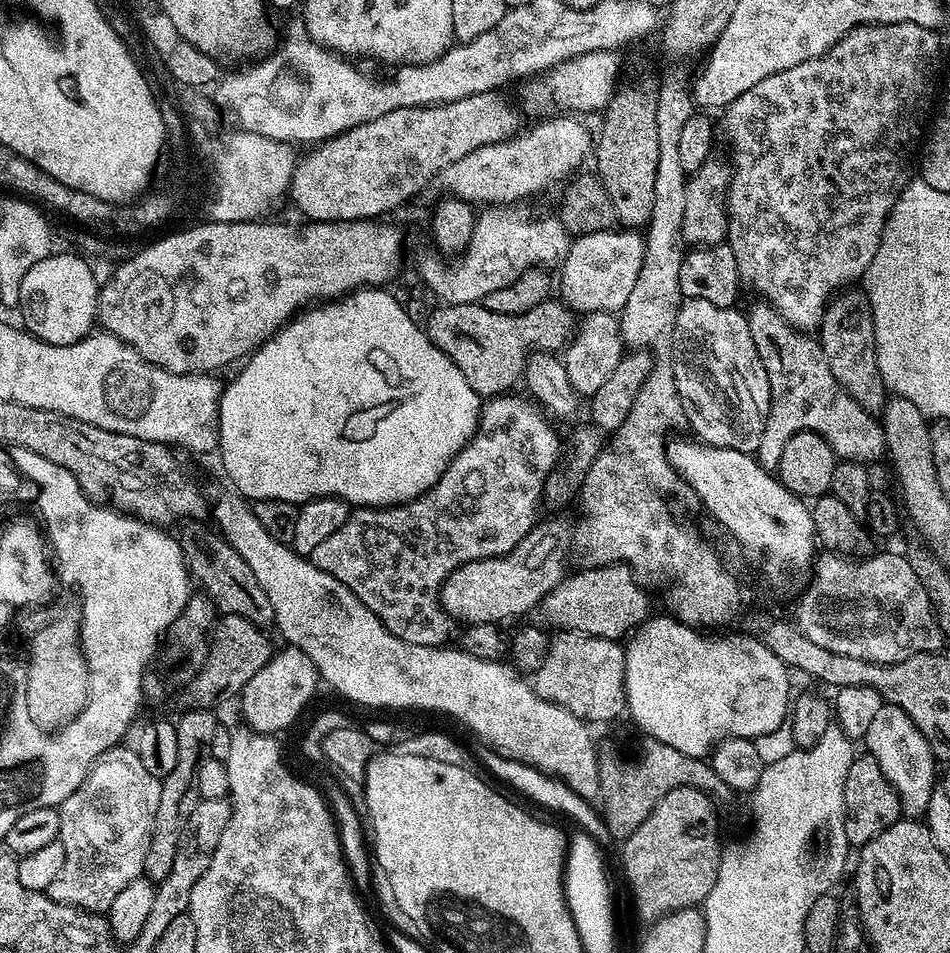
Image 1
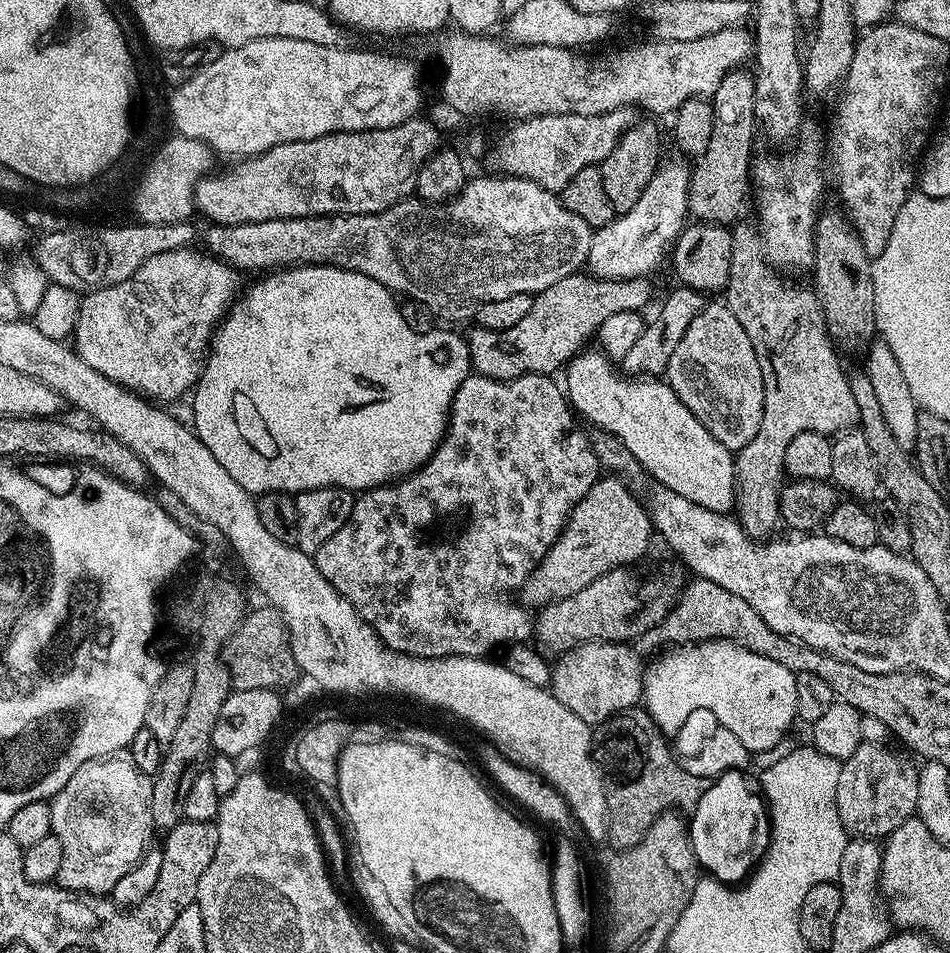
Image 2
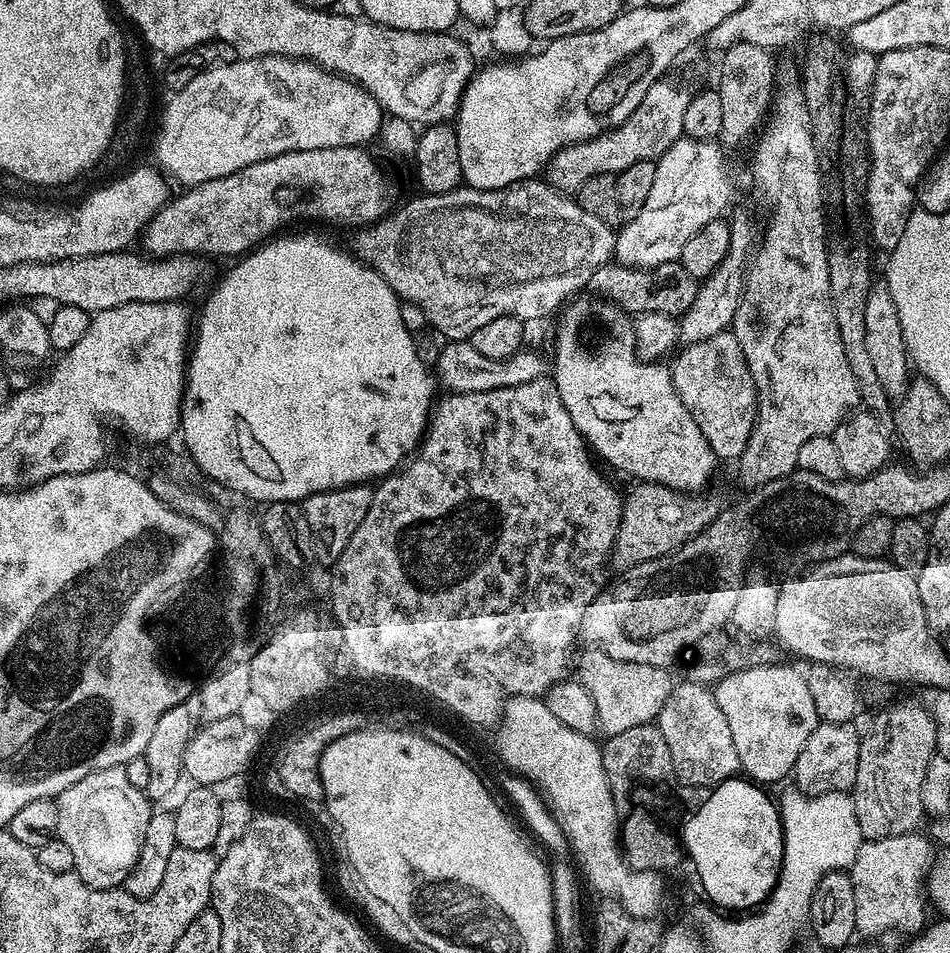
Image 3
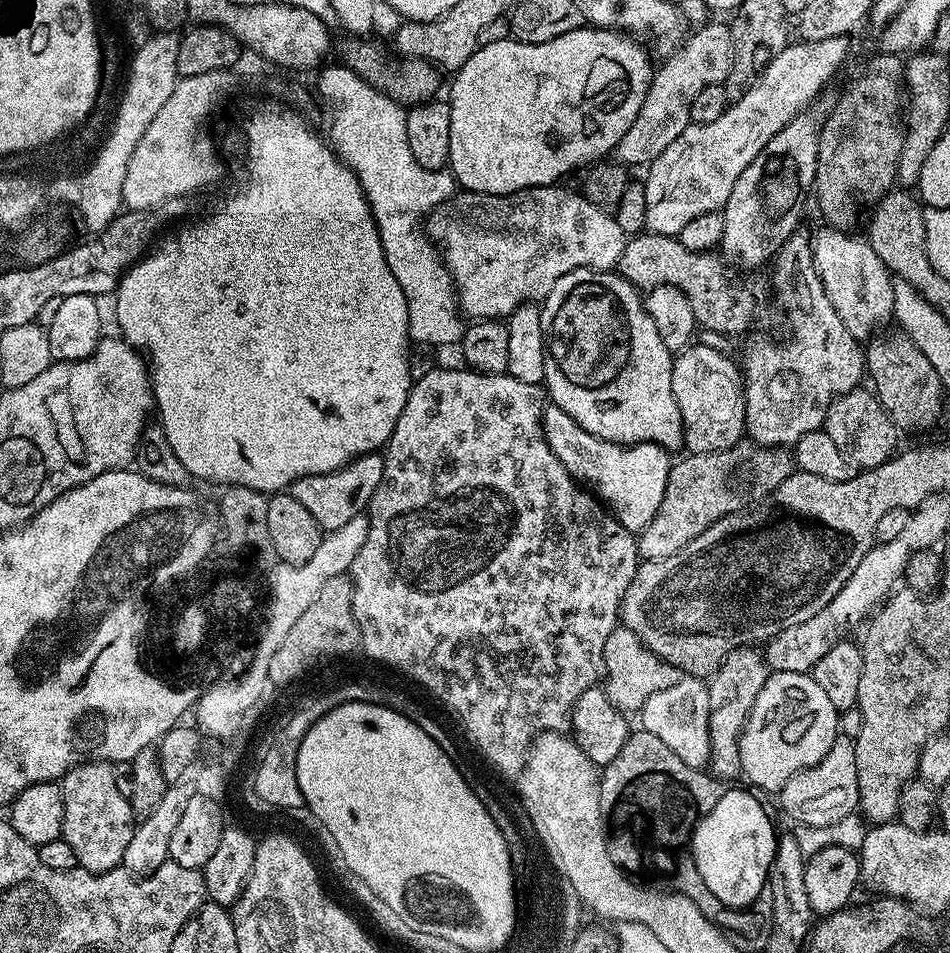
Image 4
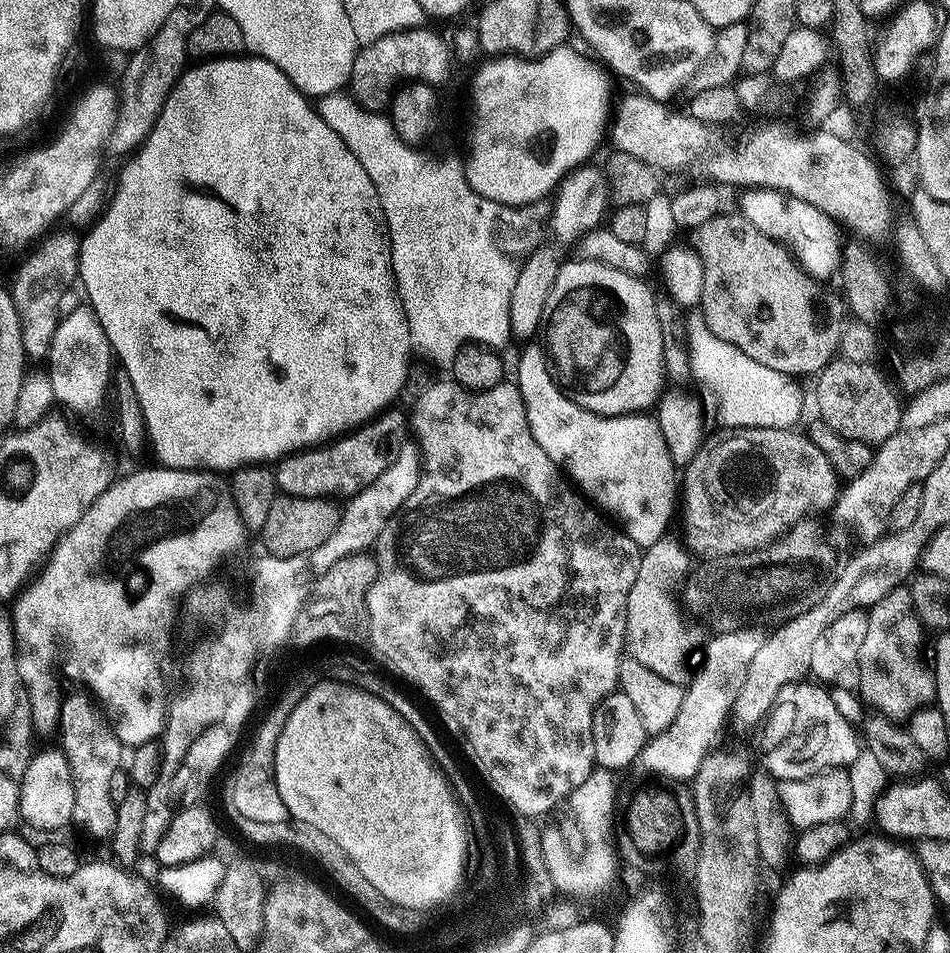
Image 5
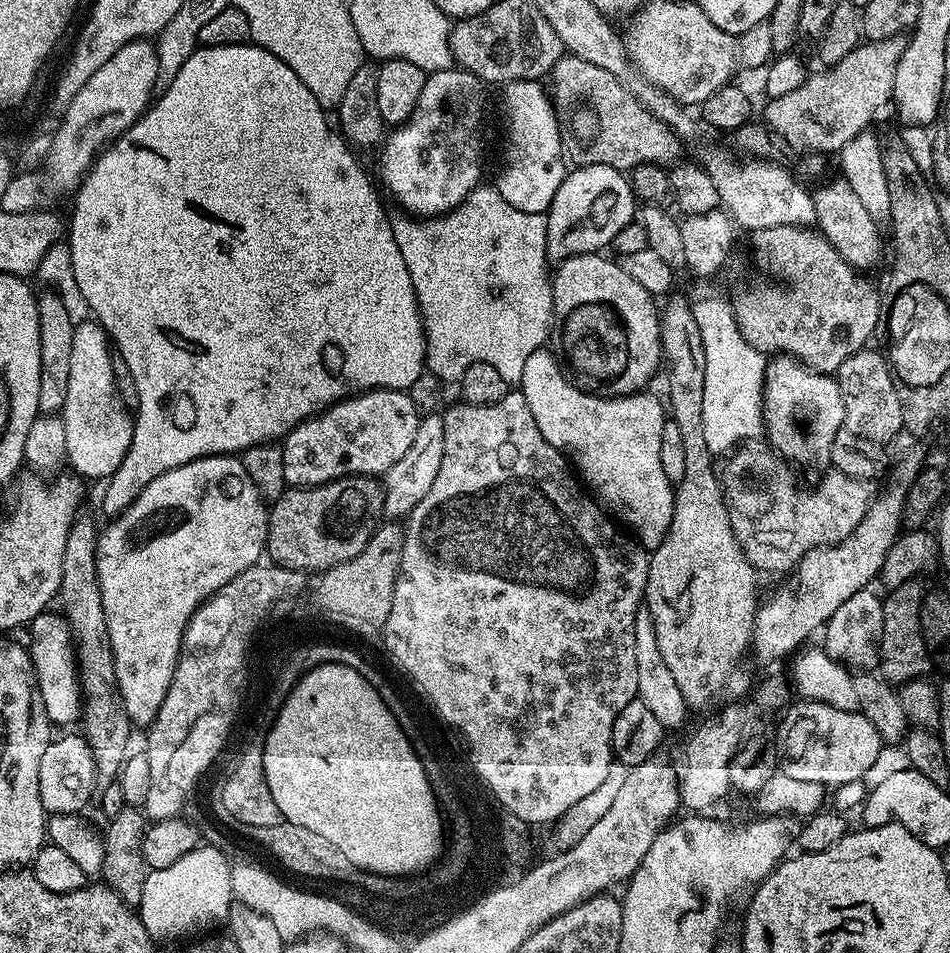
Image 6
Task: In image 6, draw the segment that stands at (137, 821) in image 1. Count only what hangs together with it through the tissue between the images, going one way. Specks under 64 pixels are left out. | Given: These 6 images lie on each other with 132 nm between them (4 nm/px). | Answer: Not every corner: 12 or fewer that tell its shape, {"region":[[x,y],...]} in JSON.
{"region":[[77,515],[62,554],[82,669],[82,735],[97,785],[120,775],[134,725],[98,583],[98,526]]}

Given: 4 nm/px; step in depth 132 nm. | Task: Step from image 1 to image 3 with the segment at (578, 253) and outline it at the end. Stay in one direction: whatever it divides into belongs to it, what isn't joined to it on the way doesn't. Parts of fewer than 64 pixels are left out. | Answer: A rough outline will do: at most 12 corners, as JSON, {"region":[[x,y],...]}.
{"region":[[679,138],[640,213],[615,233],[630,268],[679,261],[725,215],[725,149]]}

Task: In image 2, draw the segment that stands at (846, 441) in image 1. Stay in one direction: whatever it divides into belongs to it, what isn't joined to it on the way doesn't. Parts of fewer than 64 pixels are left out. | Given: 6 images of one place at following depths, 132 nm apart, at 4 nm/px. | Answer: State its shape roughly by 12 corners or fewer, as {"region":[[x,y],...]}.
{"region":[[731,229],[728,308],[762,366],[758,434],[736,461],[738,519],[764,535],[786,446],[860,411],[811,287]]}

